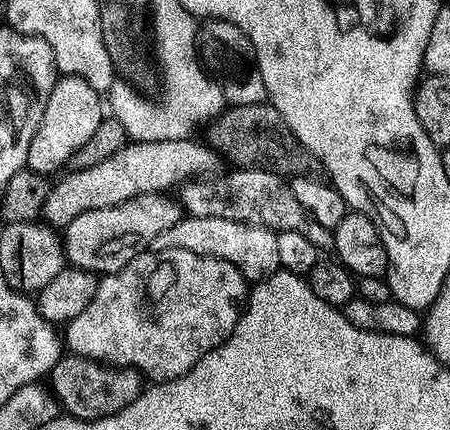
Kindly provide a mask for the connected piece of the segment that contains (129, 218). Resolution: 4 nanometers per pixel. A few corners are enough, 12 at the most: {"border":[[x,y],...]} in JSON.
{"border":[[172,194],[87,209],[63,229],[72,266],[110,275],[183,217]]}

